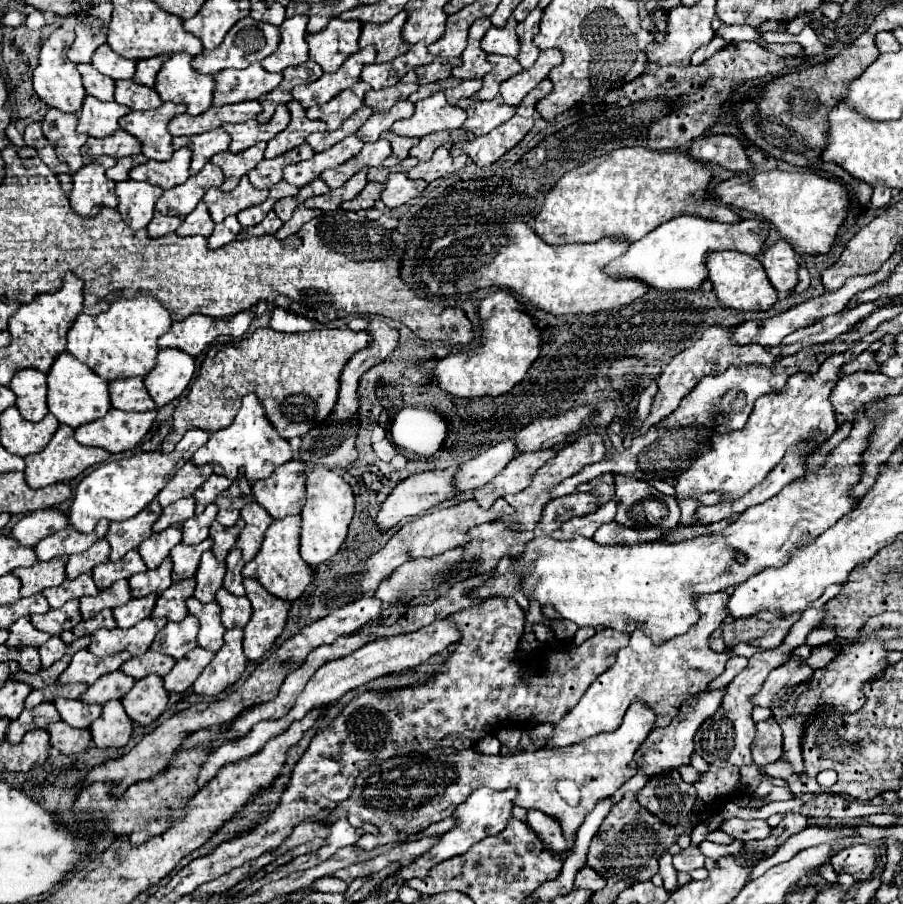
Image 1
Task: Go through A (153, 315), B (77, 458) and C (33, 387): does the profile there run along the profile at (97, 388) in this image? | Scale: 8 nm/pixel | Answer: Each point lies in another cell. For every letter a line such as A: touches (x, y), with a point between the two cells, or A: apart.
A: touches (87, 366)
B: touches (68, 426)
C: touches (46, 393)

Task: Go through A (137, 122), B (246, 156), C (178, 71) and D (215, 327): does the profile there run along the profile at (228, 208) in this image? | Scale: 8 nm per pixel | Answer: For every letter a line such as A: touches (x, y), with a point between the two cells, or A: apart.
A: apart
B: touches (234, 186)
C: apart
D: apart

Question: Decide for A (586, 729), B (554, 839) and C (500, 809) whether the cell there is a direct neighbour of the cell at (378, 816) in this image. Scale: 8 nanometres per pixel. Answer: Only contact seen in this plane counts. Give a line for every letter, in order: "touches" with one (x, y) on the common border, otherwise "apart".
A: touches (612, 730)
B: touches (554, 821)
C: touches (489, 788)

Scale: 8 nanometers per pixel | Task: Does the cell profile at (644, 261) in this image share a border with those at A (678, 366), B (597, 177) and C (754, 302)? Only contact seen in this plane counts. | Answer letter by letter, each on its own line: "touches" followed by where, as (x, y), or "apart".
A: apart
B: touches (684, 214)
C: touches (727, 250)

